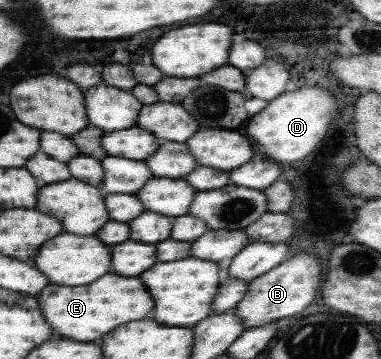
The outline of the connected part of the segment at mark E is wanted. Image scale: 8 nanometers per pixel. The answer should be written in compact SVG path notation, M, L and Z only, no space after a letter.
M117 274L103 276L103 280L95 280L95 284L79 288L51 284L51 288L47 288L43 296L39 296L39 304L43 304L43 312L47 312L47 320L51 320L51 328L55 328L55 334L83 342L93 342L103 334L115 330L119 324L153 316L153 298L145 290L141 280Z

